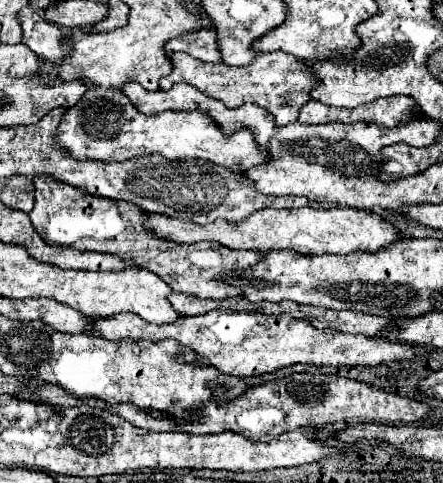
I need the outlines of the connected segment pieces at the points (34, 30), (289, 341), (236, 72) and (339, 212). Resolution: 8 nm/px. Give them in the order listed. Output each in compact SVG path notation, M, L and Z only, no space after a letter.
M31 6L19 10L19 24L23 28L23 44L29 46L39 58L47 58L51 62L63 60L69 54L69 46L61 42L61 30L39 16Z
M209 310L201 316L179 316L171 324L151 324L135 314L107 316L107 320L93 320L95 336L107 340L163 340L173 338L181 346L191 348L199 360L197 366L213 366L223 374L239 378L259 376L297 362L315 366L377 366L391 360L411 360L423 354L423 348L397 344L383 338L369 338L363 334L343 334L337 330L317 330L307 320L295 320L283 314L259 314L259 312L233 312L233 310Z
M175 52L169 56L173 70L167 78L159 82L161 90L169 90L177 82L185 82L195 86L197 90L205 92L207 96L221 100L227 108L239 108L245 102L253 102L267 112L275 116L277 126L287 126L297 120L299 110L303 104L311 100L311 90L317 86L315 78L311 76L309 68L301 64L299 58L283 52L271 52L271 54L257 54L257 58L247 66L227 66L223 62L219 64L207 64L201 60L195 60L193 56L187 56L183 52Z
M353 208L259 210L235 224L231 224L229 220L215 220L205 226L169 218L163 214L149 214L145 218L145 228L147 232L151 232L161 240L169 240L177 244L193 244L199 240L209 240L227 248L257 250L257 252L287 248L299 254L343 254L343 256L357 250L377 252L399 238L399 232L393 228L393 224L385 222L381 216L365 210L353 210Z

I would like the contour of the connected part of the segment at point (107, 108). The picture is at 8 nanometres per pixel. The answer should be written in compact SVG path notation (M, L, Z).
M87 88L85 94L81 96L81 100L65 110L63 120L55 132L55 140L57 146L67 152L67 156L75 158L75 160L99 160L99 162L123 162L129 158L137 158L137 156L149 156L149 154L161 154L169 160L179 160L179 158L205 158L209 162L215 162L219 166L231 168L235 172L241 170L249 170L253 166L263 164L265 160L269 160L269 152L261 150L253 138L253 134L247 128L237 130L233 136L225 136L221 132L221 128L207 116L201 112L161 112L161 114L141 114L135 110L135 106L127 100L127 96L119 90L119 88Z

